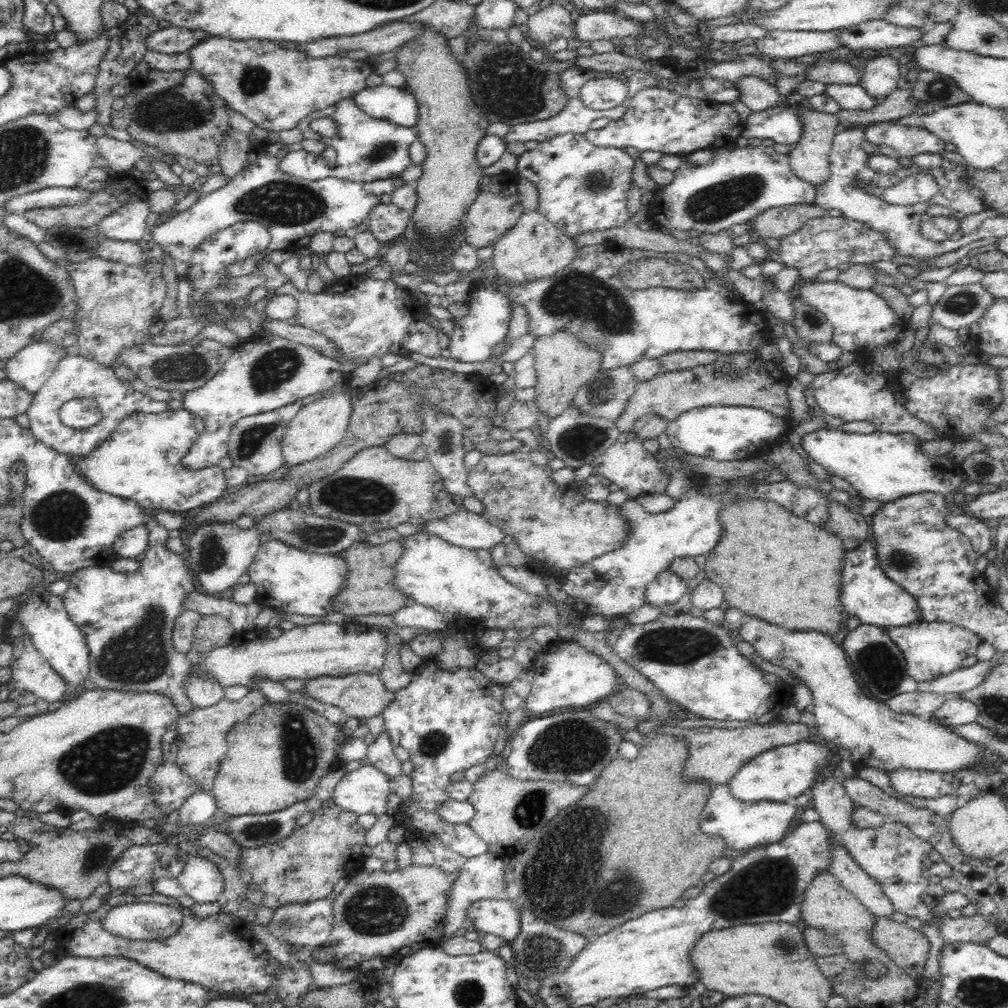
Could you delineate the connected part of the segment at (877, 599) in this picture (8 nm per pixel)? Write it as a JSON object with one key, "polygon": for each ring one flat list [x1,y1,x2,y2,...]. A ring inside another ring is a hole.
{"polygon":[[870,539,854,551,843,552,840,603,850,616,856,615,860,622,887,628,900,628,921,620,920,607,914,596,905,592,896,582,888,579,879,567,876,544]]}

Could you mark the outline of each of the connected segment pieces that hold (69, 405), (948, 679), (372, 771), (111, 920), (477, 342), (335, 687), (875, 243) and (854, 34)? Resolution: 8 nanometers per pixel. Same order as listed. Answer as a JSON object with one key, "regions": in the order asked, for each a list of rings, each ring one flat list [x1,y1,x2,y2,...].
{"regions":[[[82,397,67,400,59,410,61,423,75,429,96,426,102,418,102,411,97,402]],[[996,658,988,662,976,662,970,668,960,668,926,682,918,682,917,690,920,692,935,692,936,694,950,694,959,696,968,692,984,682,984,676,997,666]],[[362,765,342,776,333,790,332,800,338,807,357,815,374,814,379,817,386,813,390,793,390,777,372,765]],[[132,902,111,908,103,918,103,927,128,940,164,940,178,932,184,916,165,904]],[[493,273,492,277,497,287,486,288,477,285,466,300,470,307,468,314,453,323,454,330,449,336,448,346,452,359,460,362,484,362,493,355,495,346,509,332,510,318,512,318,510,303,512,300,507,292,514,284]],[[356,673,348,676,318,676,312,680,305,680,304,688,300,692,308,698,316,698,324,704,338,706,348,717,372,719,380,717,382,710,390,706,396,698,394,691,386,689,380,675]],[[829,214,824,216,818,216,818,218,812,218,808,220,800,230,796,230,794,234,790,236,784,236,779,239,780,246,776,253,779,254,778,260,784,263,784,266,793,266,797,268,800,274,800,280,812,281,816,274,820,271,836,268,845,267,850,264,861,264,874,266,874,263,880,260,890,260,892,256,898,254,896,248,892,248,886,239,875,230,872,230,867,223,862,221,846,218,843,215,838,217,832,217]],[[866,20,862,24,858,24,858,27,843,29,837,32,841,46,848,47,851,52,863,51,863,50,877,50,877,49,889,49,896,51,904,46,922,46,919,41,922,40,925,32,923,30,915,30,914,28,903,28,900,25,882,20]]]}

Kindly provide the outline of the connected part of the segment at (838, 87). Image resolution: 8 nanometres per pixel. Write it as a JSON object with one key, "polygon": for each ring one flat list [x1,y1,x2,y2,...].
{"polygon":[[832,84,826,86,824,96,832,97,841,110,872,111,880,101,868,95,862,86,848,84]]}

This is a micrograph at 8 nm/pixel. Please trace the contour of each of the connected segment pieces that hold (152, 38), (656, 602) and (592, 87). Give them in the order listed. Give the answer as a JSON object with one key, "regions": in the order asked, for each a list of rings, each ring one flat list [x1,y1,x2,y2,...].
{"regions":[[[169,25,148,36,147,46,149,50,163,54,187,54,194,45,205,42,208,38,206,32]],[[666,569,658,578,648,584,646,603,659,607,662,604,674,604,684,597,688,584,670,569]],[[614,76,591,79,580,89,582,103,594,110,610,110,628,101,628,87]]]}

